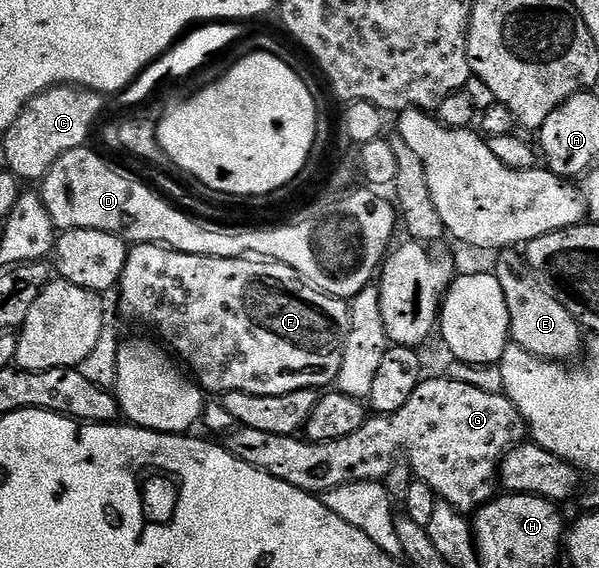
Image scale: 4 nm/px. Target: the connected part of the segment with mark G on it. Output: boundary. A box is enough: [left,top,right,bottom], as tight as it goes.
[223,376,527,516]

